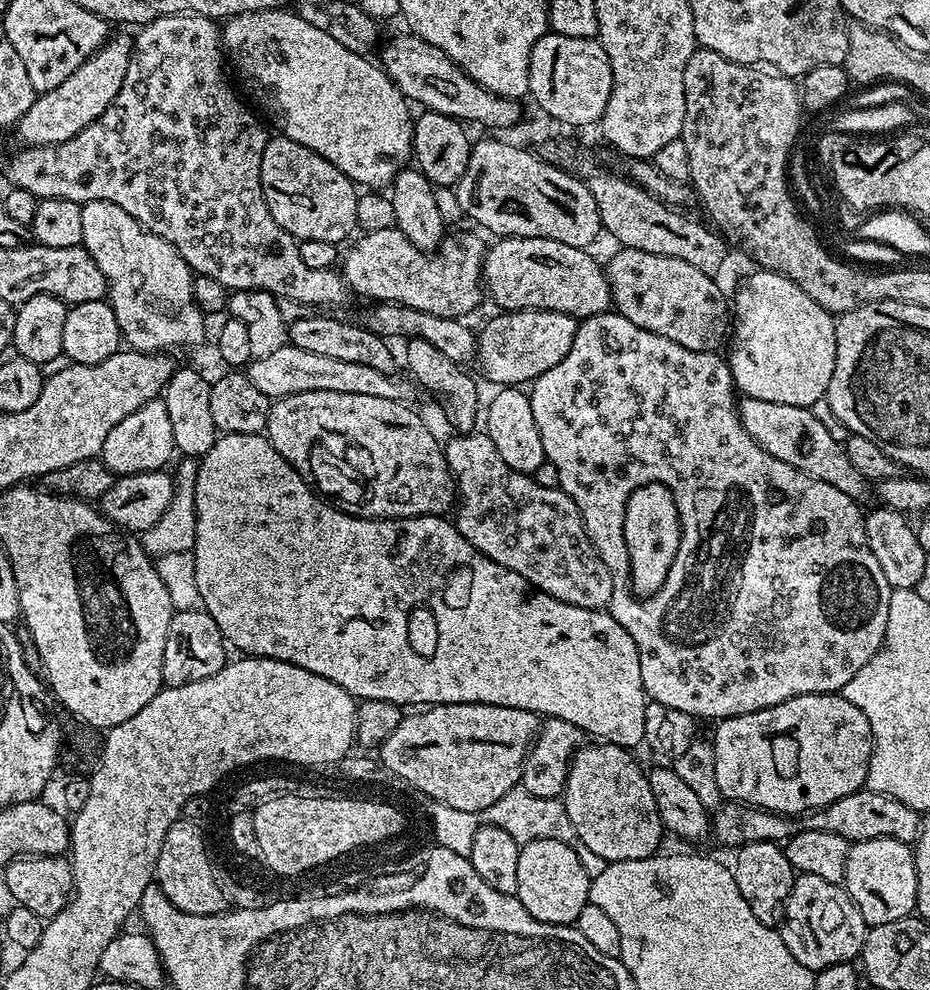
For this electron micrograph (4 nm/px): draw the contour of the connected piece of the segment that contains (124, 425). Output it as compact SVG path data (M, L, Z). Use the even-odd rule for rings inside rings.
M157 398L146 402L134 414L128 414L106 434L106 442L102 442L99 459L116 476L129 476L139 472L158 472L165 467L171 456L174 456L174 430L170 430L170 414L166 414L163 399Z

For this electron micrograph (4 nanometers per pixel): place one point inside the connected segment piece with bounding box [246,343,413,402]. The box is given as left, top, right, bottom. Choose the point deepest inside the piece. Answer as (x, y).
(291, 370)

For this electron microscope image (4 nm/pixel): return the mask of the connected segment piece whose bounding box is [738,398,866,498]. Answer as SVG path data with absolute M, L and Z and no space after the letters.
M744 398L739 401L738 411L744 429L774 458L799 468L807 476L826 482L846 495L860 498L866 486L862 473L854 468L845 445L832 437L832 432L815 416L812 408L786 406L782 402L762 402L758 398Z

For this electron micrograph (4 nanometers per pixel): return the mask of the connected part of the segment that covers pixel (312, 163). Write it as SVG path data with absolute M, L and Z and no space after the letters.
M277 134L269 139L266 150L262 150L260 177L262 178L262 194L266 198L266 206L274 218L274 222L278 222L278 226L282 226L282 230L286 230L296 237L297 241L313 240L314 242L330 242L339 245L340 240L346 239L352 231L357 231L357 185L352 183L349 176L342 174L342 170L338 170L338 166L326 162L326 158L322 158L314 150L294 142L289 136Z

